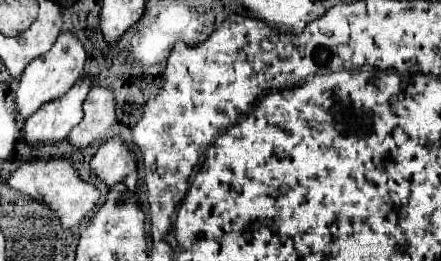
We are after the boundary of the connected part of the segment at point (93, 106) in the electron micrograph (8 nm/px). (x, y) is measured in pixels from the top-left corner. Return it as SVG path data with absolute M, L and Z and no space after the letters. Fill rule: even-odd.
M92 88L84 100L84 118L72 128L68 140L74 148L84 150L96 138L104 138L114 120L114 94L108 88Z

